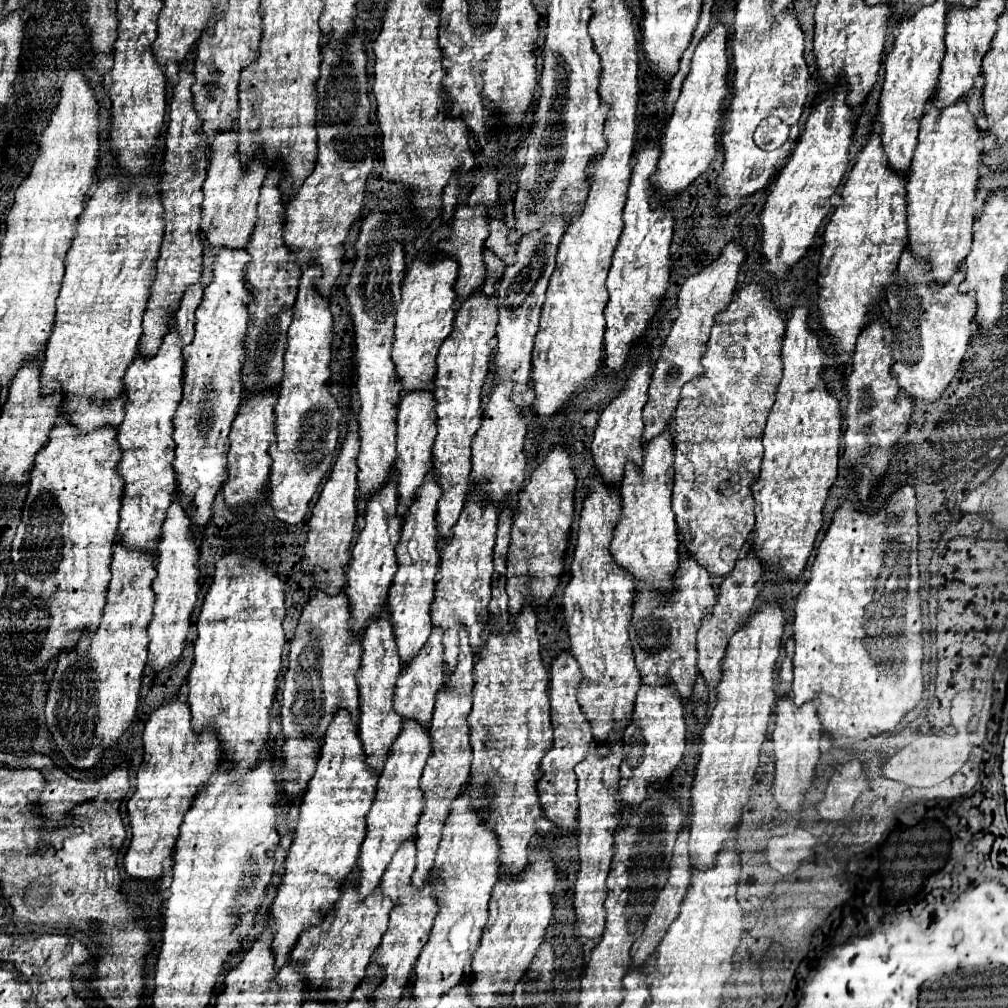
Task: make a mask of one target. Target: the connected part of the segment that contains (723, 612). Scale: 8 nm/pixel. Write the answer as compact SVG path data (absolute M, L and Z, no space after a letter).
M750 551L744 559L736 561L736 567L732 569L730 575L724 577L724 583L720 587L720 595L716 601L716 607L710 615L706 615L704 625L700 627L700 635L698 635L698 671L706 681L708 693L716 691L716 685L722 679L722 665L720 661L726 655L726 647L730 637L740 631L740 627L746 625L746 621L752 615L754 603L756 599L762 595L764 591L764 579L762 579L762 565L760 561L754 557L754 553Z

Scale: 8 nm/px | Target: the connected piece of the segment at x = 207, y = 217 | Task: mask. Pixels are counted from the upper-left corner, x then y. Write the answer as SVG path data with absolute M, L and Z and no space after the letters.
M238 131L218 133L212 141L212 153L208 163L208 177L202 185L204 201L202 201L202 223L200 233L202 241L208 241L208 245L214 251L220 249L246 249L248 239L252 237L252 231L258 223L258 195L260 187L266 177L266 165L260 157L256 157L250 163L248 171L242 171L240 159L238 159Z

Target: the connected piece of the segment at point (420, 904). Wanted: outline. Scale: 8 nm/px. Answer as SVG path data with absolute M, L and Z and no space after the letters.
M428 881L424 885L424 889L420 889L420 891L412 891L412 887L406 885L398 903L394 903L394 909L390 911L388 931L382 937L382 943L374 957L374 961L384 969L384 979L388 979L388 981L394 979L402 985L408 983L414 963L416 963L422 947L426 945L428 931L432 929L434 917L436 917L436 899L432 899L432 881Z

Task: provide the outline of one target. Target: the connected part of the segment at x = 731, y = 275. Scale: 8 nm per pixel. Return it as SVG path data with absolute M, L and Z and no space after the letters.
M728 243L724 247L722 255L714 263L710 263L700 273L696 273L684 281L680 297L678 297L678 319L674 321L672 331L668 333L664 347L660 351L660 359L656 363L656 369L654 369L652 381L650 381L648 403L644 405L644 425L646 425L644 437L642 437L644 445L668 429L668 425L672 423L674 413L676 413L680 389L688 381L692 381L694 377L704 373L704 367L700 361L706 351L706 343L710 339L710 329L716 321L716 315L722 313L728 307L728 303L732 301L736 277L738 277L744 257L746 257L746 253L742 251L740 245Z

